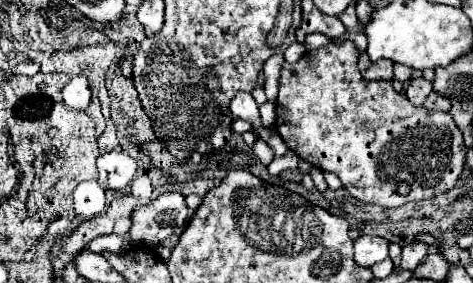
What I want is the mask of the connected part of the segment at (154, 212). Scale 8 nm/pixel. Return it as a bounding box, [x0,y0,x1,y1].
[130,193,188,247]

